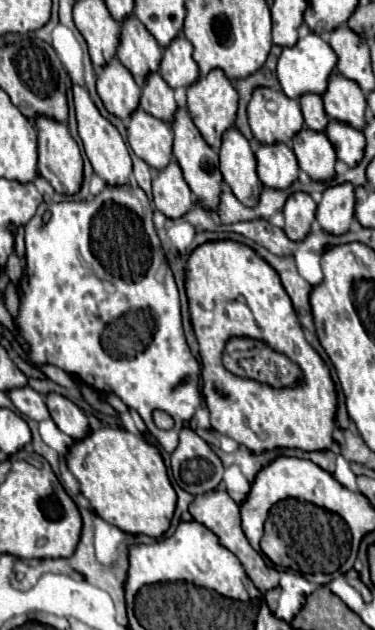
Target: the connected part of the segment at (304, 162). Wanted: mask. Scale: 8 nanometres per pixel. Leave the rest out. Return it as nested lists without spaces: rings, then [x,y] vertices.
[[[304,128],[292,140],[292,150],[298,158],[300,168],[316,182],[330,182],[336,176],[336,152],[330,146],[326,134]]]

